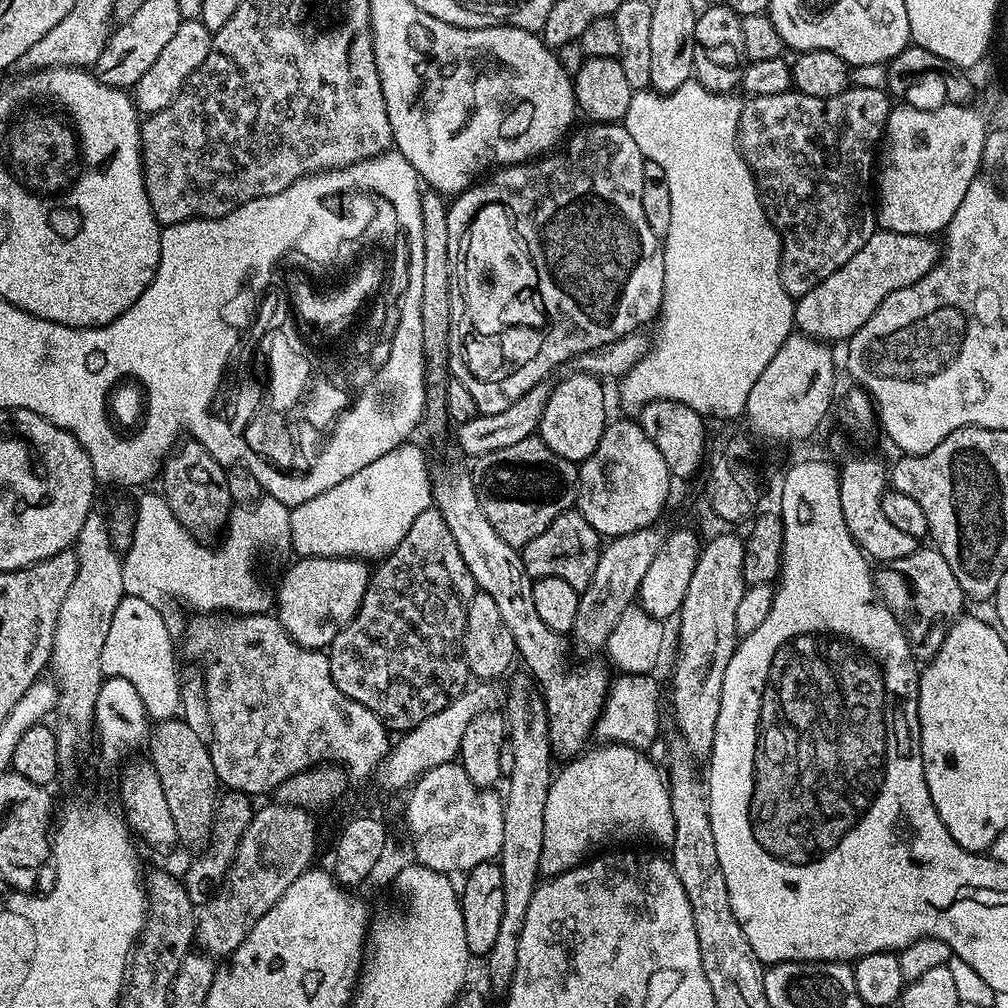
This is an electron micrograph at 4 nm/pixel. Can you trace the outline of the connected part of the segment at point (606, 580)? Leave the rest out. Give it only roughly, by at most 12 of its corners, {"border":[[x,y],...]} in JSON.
{"border":[[656,526],[613,536],[580,592],[570,640],[607,645],[662,550]]}

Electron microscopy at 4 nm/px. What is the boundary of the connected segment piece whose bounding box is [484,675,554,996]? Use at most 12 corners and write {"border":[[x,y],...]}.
{"border":[[516,676],[502,708],[514,746],[506,773],[503,912],[485,957],[505,995],[540,882],[554,779],[548,711]]}

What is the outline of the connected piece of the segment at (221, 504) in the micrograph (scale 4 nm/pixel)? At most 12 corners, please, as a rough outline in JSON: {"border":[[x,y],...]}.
{"border":[[197,440],[164,461],[163,498],[197,538],[228,523],[225,465]]}

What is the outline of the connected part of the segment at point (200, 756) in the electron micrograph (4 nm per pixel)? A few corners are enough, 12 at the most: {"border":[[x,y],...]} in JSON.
{"border":[[183,718],[146,741],[181,845],[212,837],[218,781]]}

